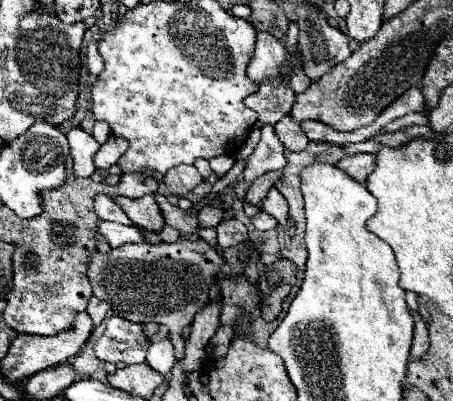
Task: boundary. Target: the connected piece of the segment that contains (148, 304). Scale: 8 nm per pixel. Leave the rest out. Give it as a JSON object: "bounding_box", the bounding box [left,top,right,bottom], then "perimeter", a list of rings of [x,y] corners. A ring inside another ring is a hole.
{"bounding_box":[88,240,222,358],"perimeter":[[[178,240],[176,244],[124,244],[108,254],[96,250],[88,262],[88,278],[96,298],[110,304],[116,316],[130,322],[156,322],[170,330],[176,358],[184,356],[182,330],[208,304],[208,292],[222,268],[222,254],[206,240]]]}

